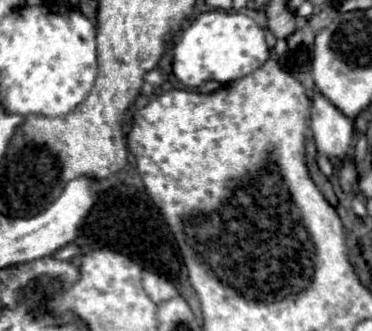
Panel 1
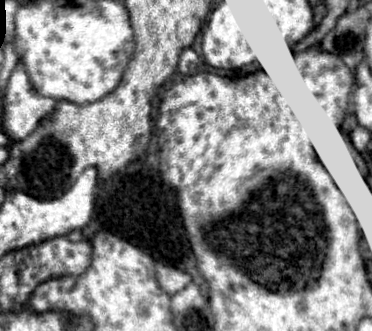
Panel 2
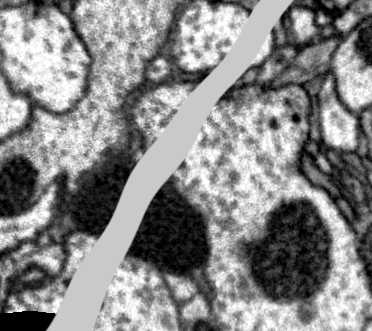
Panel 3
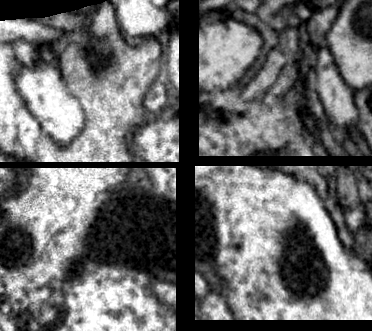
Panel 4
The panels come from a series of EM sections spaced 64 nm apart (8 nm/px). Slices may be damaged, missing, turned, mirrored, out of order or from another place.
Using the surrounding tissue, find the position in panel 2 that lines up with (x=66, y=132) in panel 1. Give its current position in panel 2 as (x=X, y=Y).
(x=91, y=115)

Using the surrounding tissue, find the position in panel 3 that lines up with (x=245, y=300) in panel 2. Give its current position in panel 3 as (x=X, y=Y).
(x=245, y=309)

